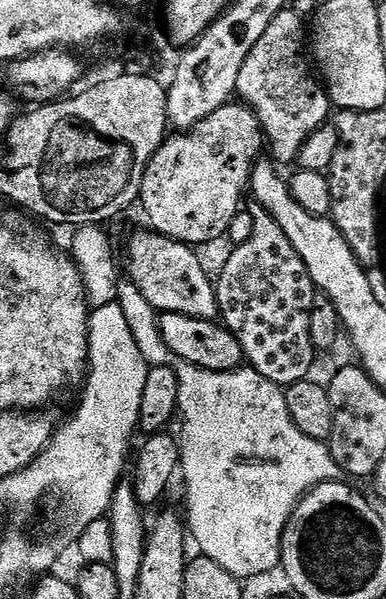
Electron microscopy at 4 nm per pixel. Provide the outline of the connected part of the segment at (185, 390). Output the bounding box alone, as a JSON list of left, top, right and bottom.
[123,306,345,582]

